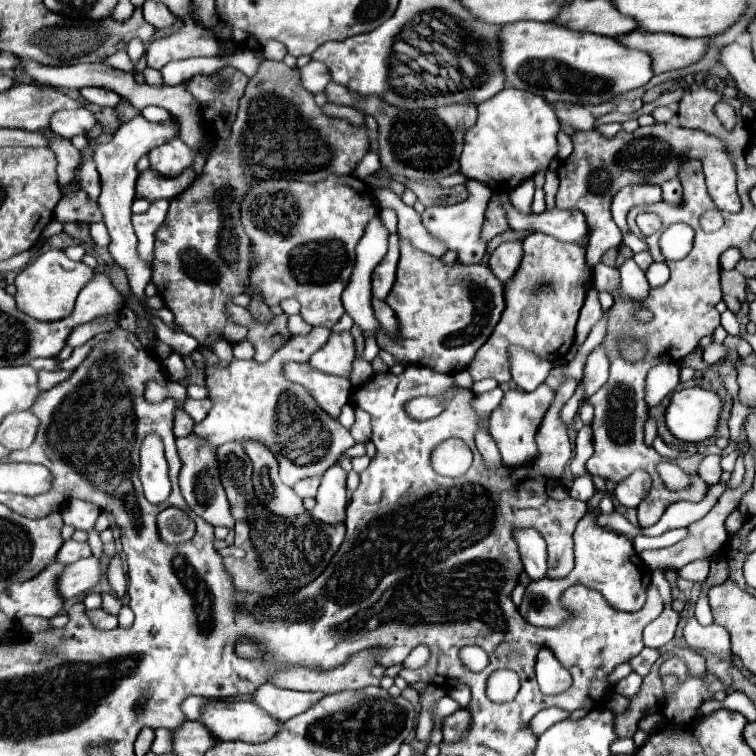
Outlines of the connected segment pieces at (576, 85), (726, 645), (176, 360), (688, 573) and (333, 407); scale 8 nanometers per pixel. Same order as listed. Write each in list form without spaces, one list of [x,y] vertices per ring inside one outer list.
[[[517,21],[501,29],[501,63],[505,69],[507,85],[541,95],[549,103],[599,105],[631,89],[643,87],[655,75],[649,53],[641,49],[631,49],[623,45],[617,37],[605,37],[605,35],[595,35],[587,31],[573,31],[565,25],[541,23],[541,21]]]
[[[691,617],[683,629],[683,637],[691,649],[705,649],[725,661],[733,661],[729,633],[717,623],[703,627],[695,617]]]
[[[171,353],[171,355],[163,361],[163,367],[165,367],[165,373],[169,375],[169,379],[173,379],[173,381],[183,381],[183,379],[187,377],[183,359],[181,359],[181,355],[177,355],[177,353]]]
[[[700,560],[693,561],[691,565],[685,565],[685,567],[679,571],[679,577],[689,579],[689,581],[693,583],[702,583],[708,574],[709,570],[704,570],[704,566],[701,566]]]
[[[289,363],[285,367],[285,377],[293,383],[303,385],[315,397],[317,405],[321,405],[321,409],[325,409],[331,417],[337,417],[341,413],[341,407],[349,401],[353,389],[347,379],[321,373],[309,363]]]

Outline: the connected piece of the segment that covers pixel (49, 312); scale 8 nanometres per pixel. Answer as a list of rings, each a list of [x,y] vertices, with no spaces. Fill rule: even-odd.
[[[51,249],[43,255],[39,255],[29,267],[25,267],[17,275],[17,279],[15,279],[15,285],[17,285],[15,301],[17,301],[19,309],[23,309],[23,313],[27,313],[29,317],[33,317],[37,321],[65,319],[73,313],[75,299],[77,299],[79,291],[91,279],[95,279],[95,271],[91,267],[87,267],[81,261],[71,261],[63,251]]]

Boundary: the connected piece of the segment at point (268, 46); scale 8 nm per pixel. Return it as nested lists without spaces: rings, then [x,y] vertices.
[[[267,41],[263,45],[265,51],[265,59],[273,59],[273,61],[283,61],[283,57],[287,55],[287,49],[281,41]]]

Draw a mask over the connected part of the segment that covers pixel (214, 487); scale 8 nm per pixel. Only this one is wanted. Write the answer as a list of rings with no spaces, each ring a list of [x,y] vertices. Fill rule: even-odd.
[[[191,433],[191,435],[183,437],[183,439],[177,439],[177,449],[179,449],[179,457],[183,461],[183,467],[181,467],[181,473],[179,473],[179,485],[181,485],[181,493],[183,493],[185,501],[187,501],[187,505],[197,515],[201,515],[205,521],[209,521],[211,525],[215,525],[215,527],[223,525],[223,527],[231,529],[235,525],[235,519],[233,519],[233,515],[229,511],[229,501],[227,501],[225,489],[223,489],[221,479],[219,479],[217,455],[215,455],[217,447],[213,447],[205,439],[197,437],[195,433]]]

